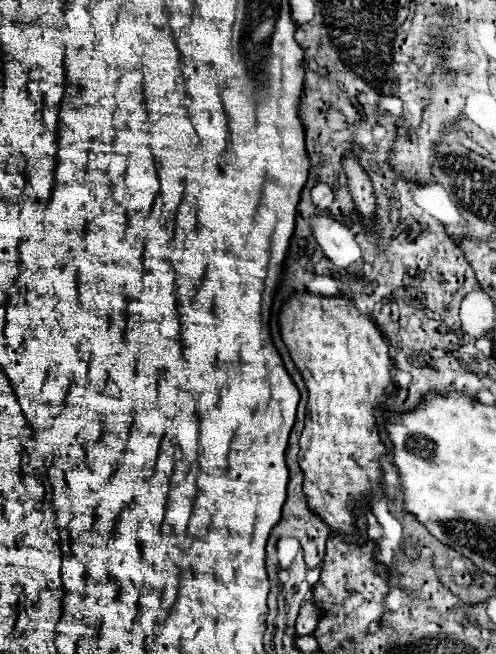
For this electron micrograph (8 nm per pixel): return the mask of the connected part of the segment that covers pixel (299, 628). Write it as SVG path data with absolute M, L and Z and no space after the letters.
M306 600L302 604L298 620L296 620L296 632L298 632L298 636L312 634L316 630L316 624L320 622L320 616L324 616L324 610L318 604L312 604L312 600Z

